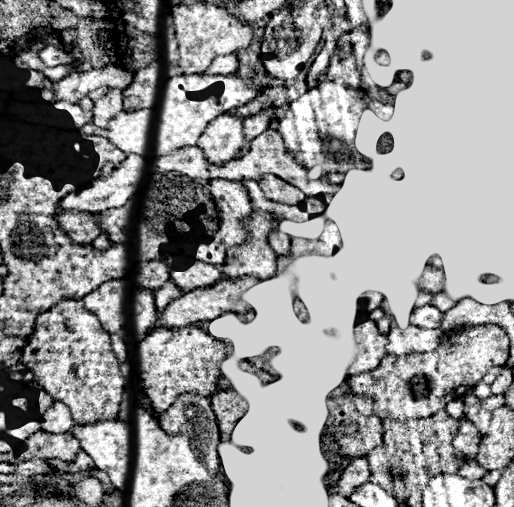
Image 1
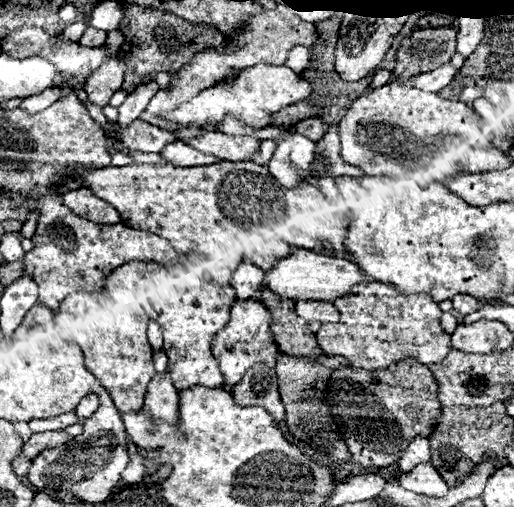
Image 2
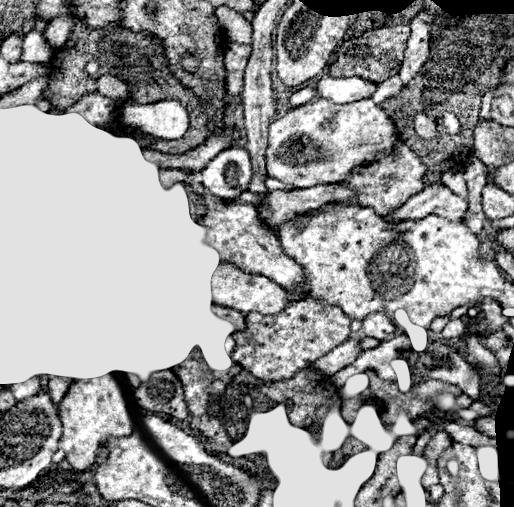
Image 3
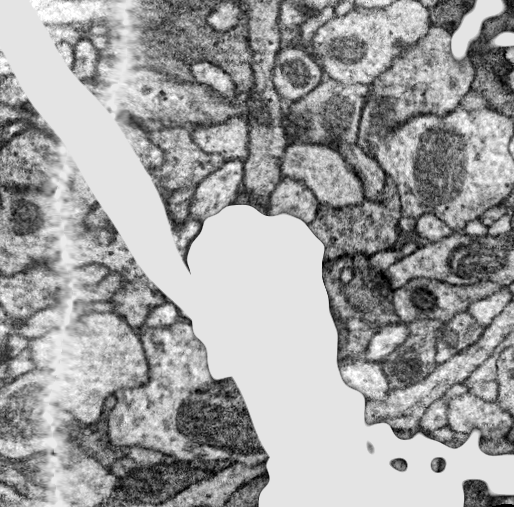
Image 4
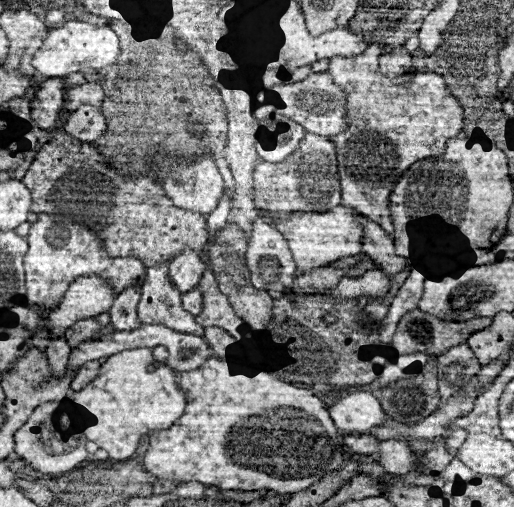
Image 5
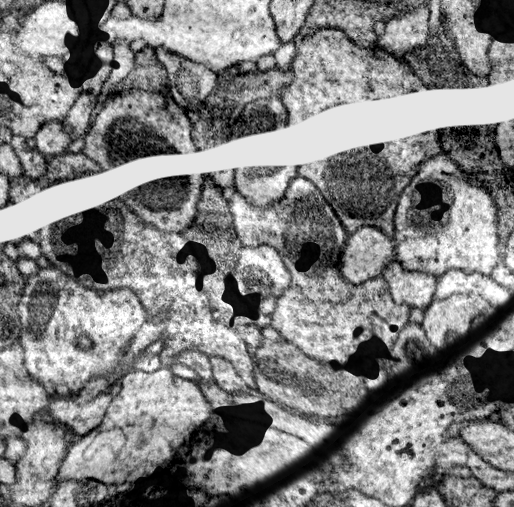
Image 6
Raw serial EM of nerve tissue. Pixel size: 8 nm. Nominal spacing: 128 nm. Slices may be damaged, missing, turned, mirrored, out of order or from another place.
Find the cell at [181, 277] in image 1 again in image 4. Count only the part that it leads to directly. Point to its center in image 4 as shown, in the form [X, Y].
[229, 139]

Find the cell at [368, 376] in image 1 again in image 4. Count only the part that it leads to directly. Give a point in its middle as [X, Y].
[423, 299]

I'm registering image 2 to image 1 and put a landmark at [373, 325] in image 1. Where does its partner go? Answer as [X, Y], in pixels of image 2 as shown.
[442, 316]

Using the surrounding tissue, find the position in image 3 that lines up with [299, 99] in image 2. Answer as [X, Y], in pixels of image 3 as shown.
[239, 103]

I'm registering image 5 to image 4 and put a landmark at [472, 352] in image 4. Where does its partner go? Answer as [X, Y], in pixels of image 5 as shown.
[476, 390]

